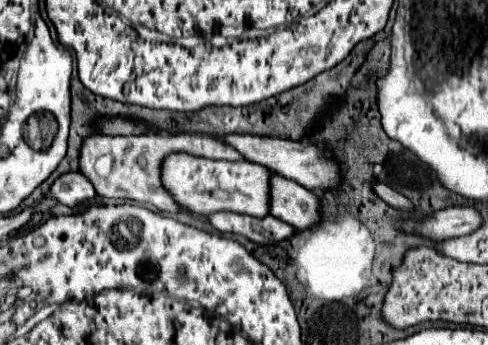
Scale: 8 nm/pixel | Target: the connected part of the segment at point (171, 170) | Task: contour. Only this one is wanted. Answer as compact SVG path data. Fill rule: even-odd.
M174 153L164 159L162 181L172 197L192 213L244 213L252 217L270 215L270 177L272 171L250 161L212 161L204 157L192 157L186 153Z

